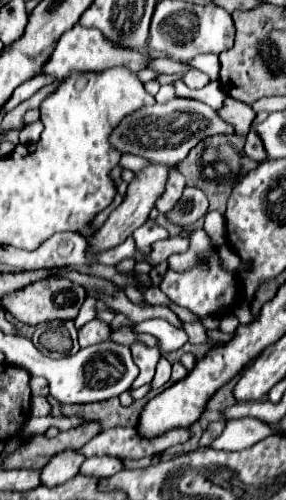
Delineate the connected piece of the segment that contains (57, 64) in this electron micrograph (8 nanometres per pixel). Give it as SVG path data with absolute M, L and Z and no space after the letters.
M79 23L65 31L65 35L59 39L55 53L51 55L51 59L45 63L43 73L53 75L57 79L65 79L71 71L93 71L93 69L109 69L109 67L117 67L117 65L125 65L129 67L133 73L149 67L149 57L143 51L133 51L129 47L117 47L115 43L109 43L109 39L105 39L105 35L101 35L101 31L97 29L89 29L89 27L81 27Z

